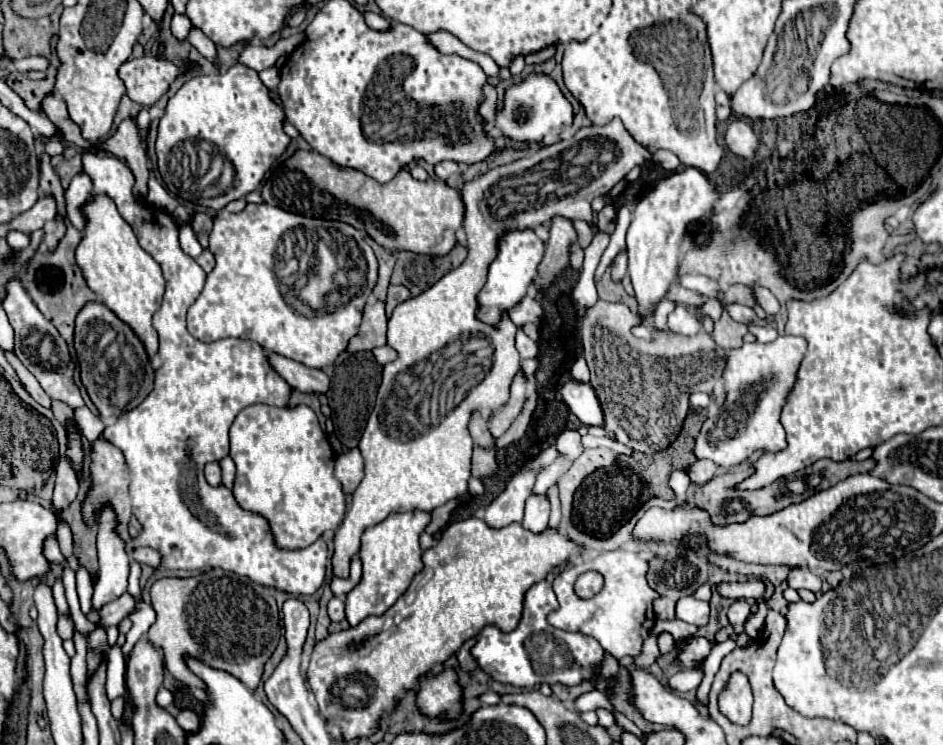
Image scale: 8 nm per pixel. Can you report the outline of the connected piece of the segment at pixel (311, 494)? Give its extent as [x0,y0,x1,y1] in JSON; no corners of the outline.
[230,404,346,550]

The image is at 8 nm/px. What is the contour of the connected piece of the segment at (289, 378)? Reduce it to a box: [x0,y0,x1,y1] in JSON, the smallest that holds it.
[266,352,330,394]

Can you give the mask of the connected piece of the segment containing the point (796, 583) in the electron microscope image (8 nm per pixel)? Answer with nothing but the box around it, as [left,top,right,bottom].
[788,568,822,594]

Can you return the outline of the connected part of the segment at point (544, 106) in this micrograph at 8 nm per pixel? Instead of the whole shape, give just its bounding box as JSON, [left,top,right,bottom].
[496,74,572,142]

